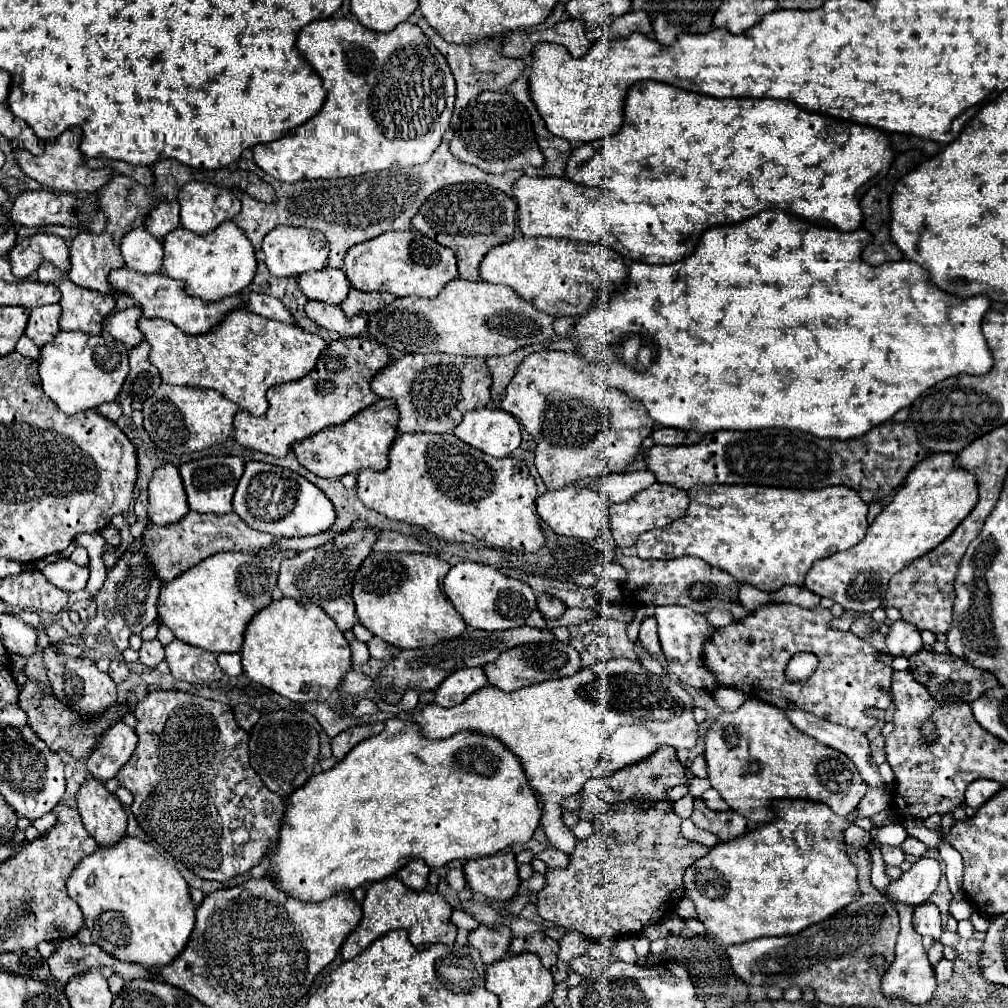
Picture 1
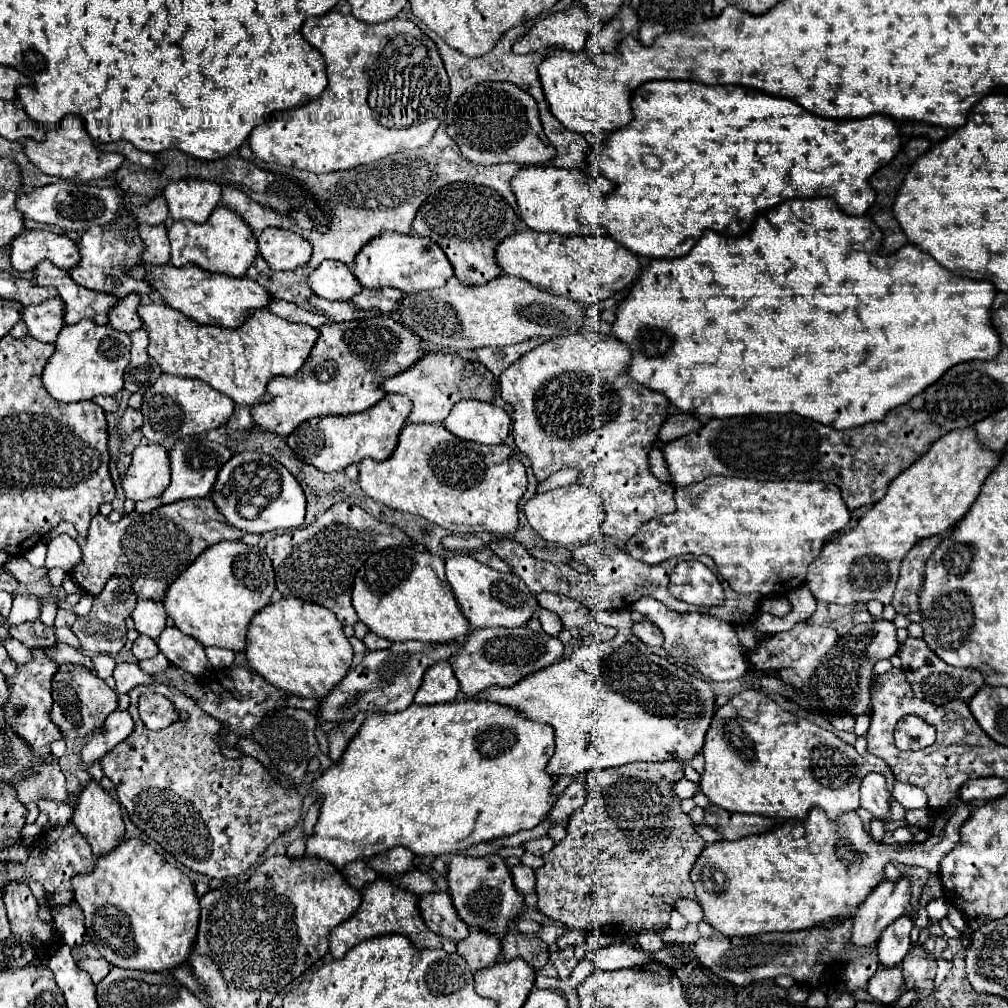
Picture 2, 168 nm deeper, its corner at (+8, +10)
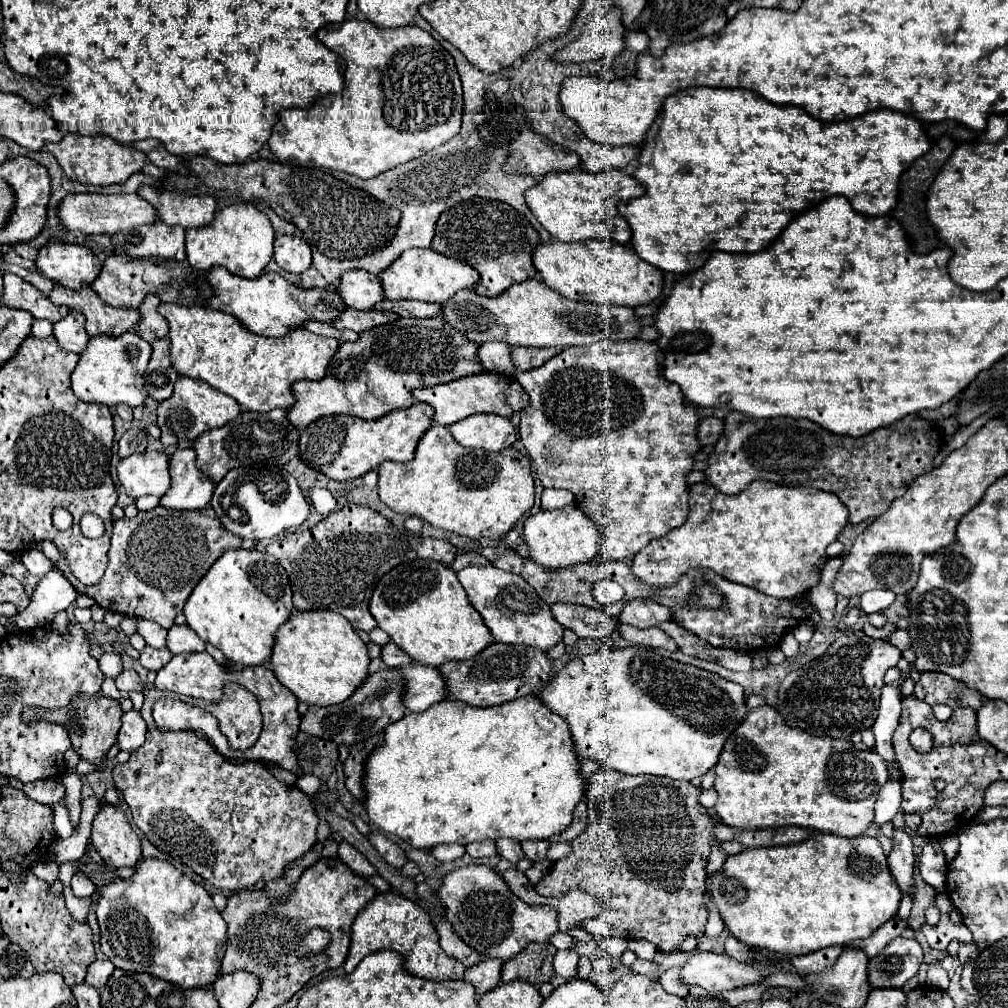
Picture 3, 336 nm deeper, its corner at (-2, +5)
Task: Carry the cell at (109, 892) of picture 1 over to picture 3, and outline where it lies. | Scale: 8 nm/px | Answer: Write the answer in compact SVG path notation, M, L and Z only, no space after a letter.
M142 859L132 879L116 879L100 889L96 915L102 933L102 953L120 969L150 973L184 989L210 987L220 977L222 955L226 953L228 943L226 921L214 907L208 891L178 871L172 863L160 859Z

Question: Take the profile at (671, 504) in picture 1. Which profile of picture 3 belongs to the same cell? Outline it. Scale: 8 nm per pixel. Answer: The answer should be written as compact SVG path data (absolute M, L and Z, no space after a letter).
M632 339L632 341L598 341L588 347L568 347L550 361L546 361L542 367L532 369L532 371L522 371L516 373L514 379L526 389L530 395L530 405L520 411L520 441L526 447L528 455L532 457L536 465L536 475L542 481L544 487L556 487L556 489L568 489L574 493L576 505L584 511L586 517L590 517L602 539L600 539L600 553L606 559L616 559L622 561L626 557L636 555L642 547L646 547L652 539L666 535L666 531L680 527L686 517L688 517L688 483L686 477L690 471L694 471L694 453L702 449L702 443L698 441L698 425L700 425L700 413L694 405L686 401L682 395L680 387L676 383L670 383L662 375L662 351L656 347L656 343L642 341L642 339Z

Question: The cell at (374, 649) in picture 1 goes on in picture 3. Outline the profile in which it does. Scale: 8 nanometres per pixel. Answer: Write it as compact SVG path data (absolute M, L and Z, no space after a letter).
M392 641L382 647L382 661L384 661L386 667L390 667L390 669L394 669L394 667L404 667L404 665L410 665L410 663L412 663L412 659L410 659L400 647L396 647Z

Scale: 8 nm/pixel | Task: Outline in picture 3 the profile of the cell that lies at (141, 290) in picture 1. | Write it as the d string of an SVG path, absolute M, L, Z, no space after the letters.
M214 267L208 273L208 283L214 289L214 297L208 301L208 305L216 307L218 311L234 315L248 331L264 337L284 337L290 329L302 327L304 321L324 321L332 325L332 321L342 315L348 307L342 303L342 297L338 295L338 289L300 289L292 283L288 283L278 273L264 273L256 279L244 279L238 275L232 275L230 271L222 267Z

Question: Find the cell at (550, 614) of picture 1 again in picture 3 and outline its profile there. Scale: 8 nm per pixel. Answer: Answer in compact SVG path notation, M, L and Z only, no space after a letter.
M556 603L550 609L554 613L554 619L560 625L564 625L566 629L574 631L578 637L600 639L600 637L610 635L616 629L616 621L612 617L608 617L602 611L592 609L592 607Z

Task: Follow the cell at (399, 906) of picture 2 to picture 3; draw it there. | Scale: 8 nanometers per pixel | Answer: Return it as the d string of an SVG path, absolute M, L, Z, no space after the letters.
M380 893L374 901L362 909L352 925L352 945L348 951L348 959L344 963L344 971L352 973L356 965L370 953L376 951L396 951L404 957L404 969L410 971L416 977L424 977L430 981L446 981L446 979L462 979L466 967L456 961L454 957L448 957L440 943L438 933L428 917L428 913L412 903L410 899L404 899L396 893Z

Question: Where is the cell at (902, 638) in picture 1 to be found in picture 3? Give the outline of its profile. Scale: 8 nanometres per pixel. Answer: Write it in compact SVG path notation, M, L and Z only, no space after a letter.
M842 635L822 657L786 675L778 687L776 711L788 727L798 727L810 735L850 739L852 733L870 729L878 717L878 699L884 687L884 673L896 667L900 651L886 641L870 637Z

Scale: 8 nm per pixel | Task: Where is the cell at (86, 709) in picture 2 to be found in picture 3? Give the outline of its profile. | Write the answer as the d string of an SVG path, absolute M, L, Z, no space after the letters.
M78 697L72 705L68 705L66 709L44 710L35 707L24 707L24 721L36 721L46 719L50 723L62 723L68 731L70 731L70 739L72 739L72 749L80 755L80 759L86 759L90 763L96 765L96 769L100 771L100 767L106 763L106 753L108 749L116 743L116 735L120 729L120 717L122 717L122 709L118 705L118 701L110 701L106 697L98 697L98 699L84 699Z

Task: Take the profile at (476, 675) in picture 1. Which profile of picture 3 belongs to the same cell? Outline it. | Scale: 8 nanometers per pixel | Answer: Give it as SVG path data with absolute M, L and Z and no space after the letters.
M410 663L408 667L402 669L402 679L404 679L402 701L406 711L412 713L426 711L430 705L446 699L444 679L436 671L436 667Z

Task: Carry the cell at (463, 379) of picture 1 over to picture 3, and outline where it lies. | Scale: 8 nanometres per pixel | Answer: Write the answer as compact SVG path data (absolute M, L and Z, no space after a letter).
M480 373L480 375L470 375L466 379L450 381L444 385L416 389L414 397L416 401L424 401L432 405L436 409L434 423L446 425L446 427L476 413L494 413L502 417L512 417L514 413L520 413L522 407L530 405L530 395L526 395L522 385L514 381L510 375L498 375L498 373Z

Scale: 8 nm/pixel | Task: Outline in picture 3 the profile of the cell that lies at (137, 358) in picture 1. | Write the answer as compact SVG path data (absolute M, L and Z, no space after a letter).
M168 337L158 339L152 343L152 359L146 369L146 387L152 399L156 401L166 401L172 395L172 387L178 379L178 371L172 367L170 361L170 341Z

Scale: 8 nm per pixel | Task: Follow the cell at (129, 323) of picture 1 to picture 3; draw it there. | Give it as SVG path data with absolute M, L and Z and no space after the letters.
M148 295L144 299L144 303L140 305L140 323L138 323L138 329L136 333L142 335L142 339L146 341L156 341L156 339L162 339L168 335L168 323L166 319L158 313L158 305L160 305L160 299L156 295Z

